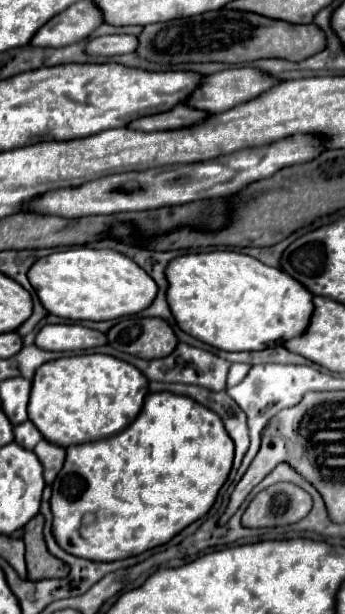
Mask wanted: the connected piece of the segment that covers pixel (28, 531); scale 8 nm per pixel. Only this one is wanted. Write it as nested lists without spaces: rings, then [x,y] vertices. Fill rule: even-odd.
[[[37,515],[29,521],[23,533],[25,541],[25,561],[27,561],[27,579],[41,581],[41,579],[63,579],[69,573],[69,567],[53,557],[47,551],[47,545],[43,541],[43,517]]]

